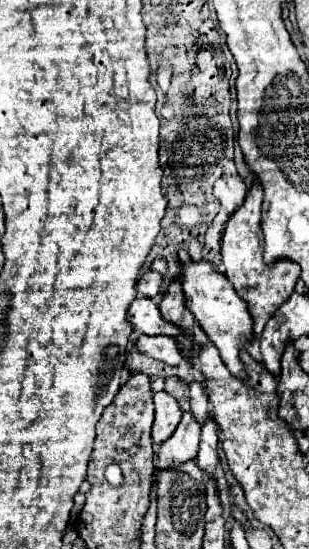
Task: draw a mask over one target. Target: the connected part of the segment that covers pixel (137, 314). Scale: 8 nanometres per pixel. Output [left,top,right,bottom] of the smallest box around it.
[127,296,185,342]

